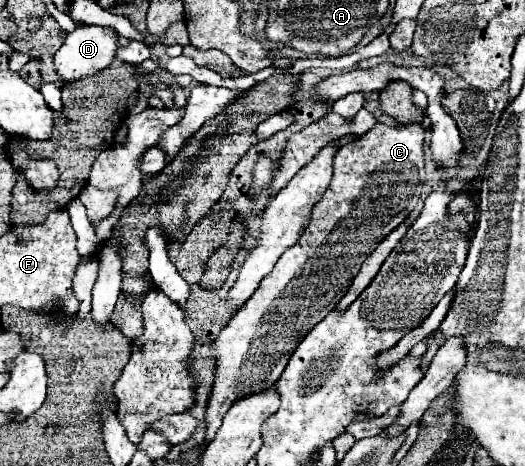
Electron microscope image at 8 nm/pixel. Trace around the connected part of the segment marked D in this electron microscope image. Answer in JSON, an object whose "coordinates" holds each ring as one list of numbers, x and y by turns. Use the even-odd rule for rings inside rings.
{"coordinates":[[82,26,70,32,54,54,56,74,64,84,92,76,112,62,114,48,118,48,118,42,112,28]]}

